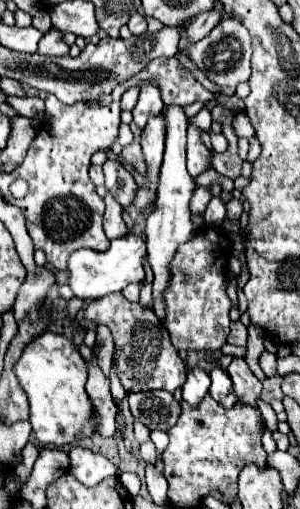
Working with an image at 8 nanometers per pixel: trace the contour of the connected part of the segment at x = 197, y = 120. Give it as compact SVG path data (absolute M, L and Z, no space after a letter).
M201 109L201 113L197 115L197 117L189 118L188 124L197 125L197 127L201 127L201 129L205 129L205 131L209 131L211 129L211 113L207 111L207 109Z

